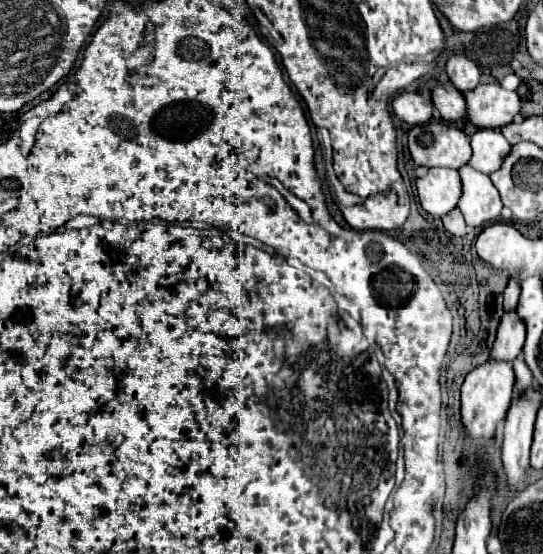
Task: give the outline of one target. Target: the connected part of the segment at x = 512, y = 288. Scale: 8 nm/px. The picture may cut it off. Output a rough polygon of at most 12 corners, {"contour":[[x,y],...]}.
{"contour":[[508,280],[504,308],[514,310],[520,296],[520,284]]}

